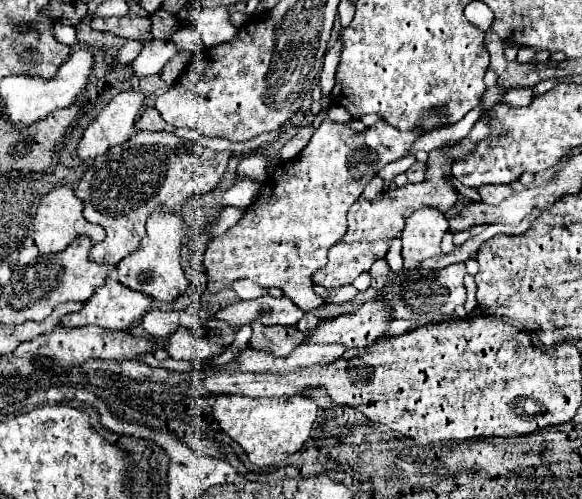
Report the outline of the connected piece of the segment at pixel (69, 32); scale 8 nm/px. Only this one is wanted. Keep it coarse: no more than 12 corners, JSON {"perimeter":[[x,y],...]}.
{"perimeter":[[53,23],[51,31],[59,43],[75,43],[75,27]]}

